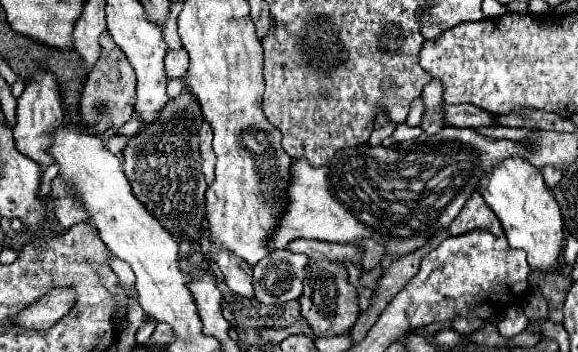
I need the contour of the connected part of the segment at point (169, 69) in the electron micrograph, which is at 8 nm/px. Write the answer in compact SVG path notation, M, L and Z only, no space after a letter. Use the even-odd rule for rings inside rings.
M185 49L167 51L167 55L165 55L165 75L169 79L185 77L187 75L187 65L189 65L189 57L187 57Z

